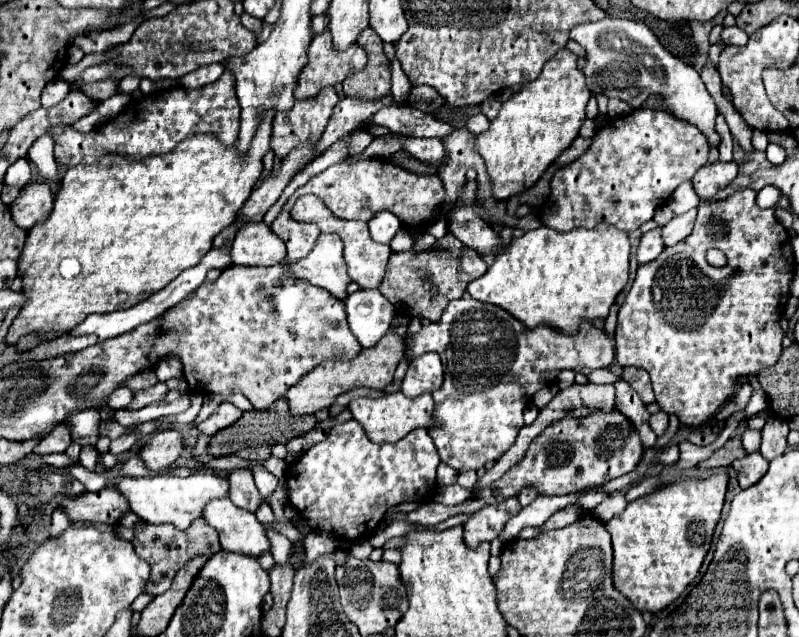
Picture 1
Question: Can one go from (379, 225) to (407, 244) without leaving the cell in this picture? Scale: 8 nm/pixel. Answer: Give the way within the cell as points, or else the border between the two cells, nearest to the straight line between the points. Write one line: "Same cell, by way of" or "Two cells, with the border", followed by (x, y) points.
Two cells, with the border (390, 245), (390, 242), (396, 236), (397, 232), (402, 228), (402, 226)

